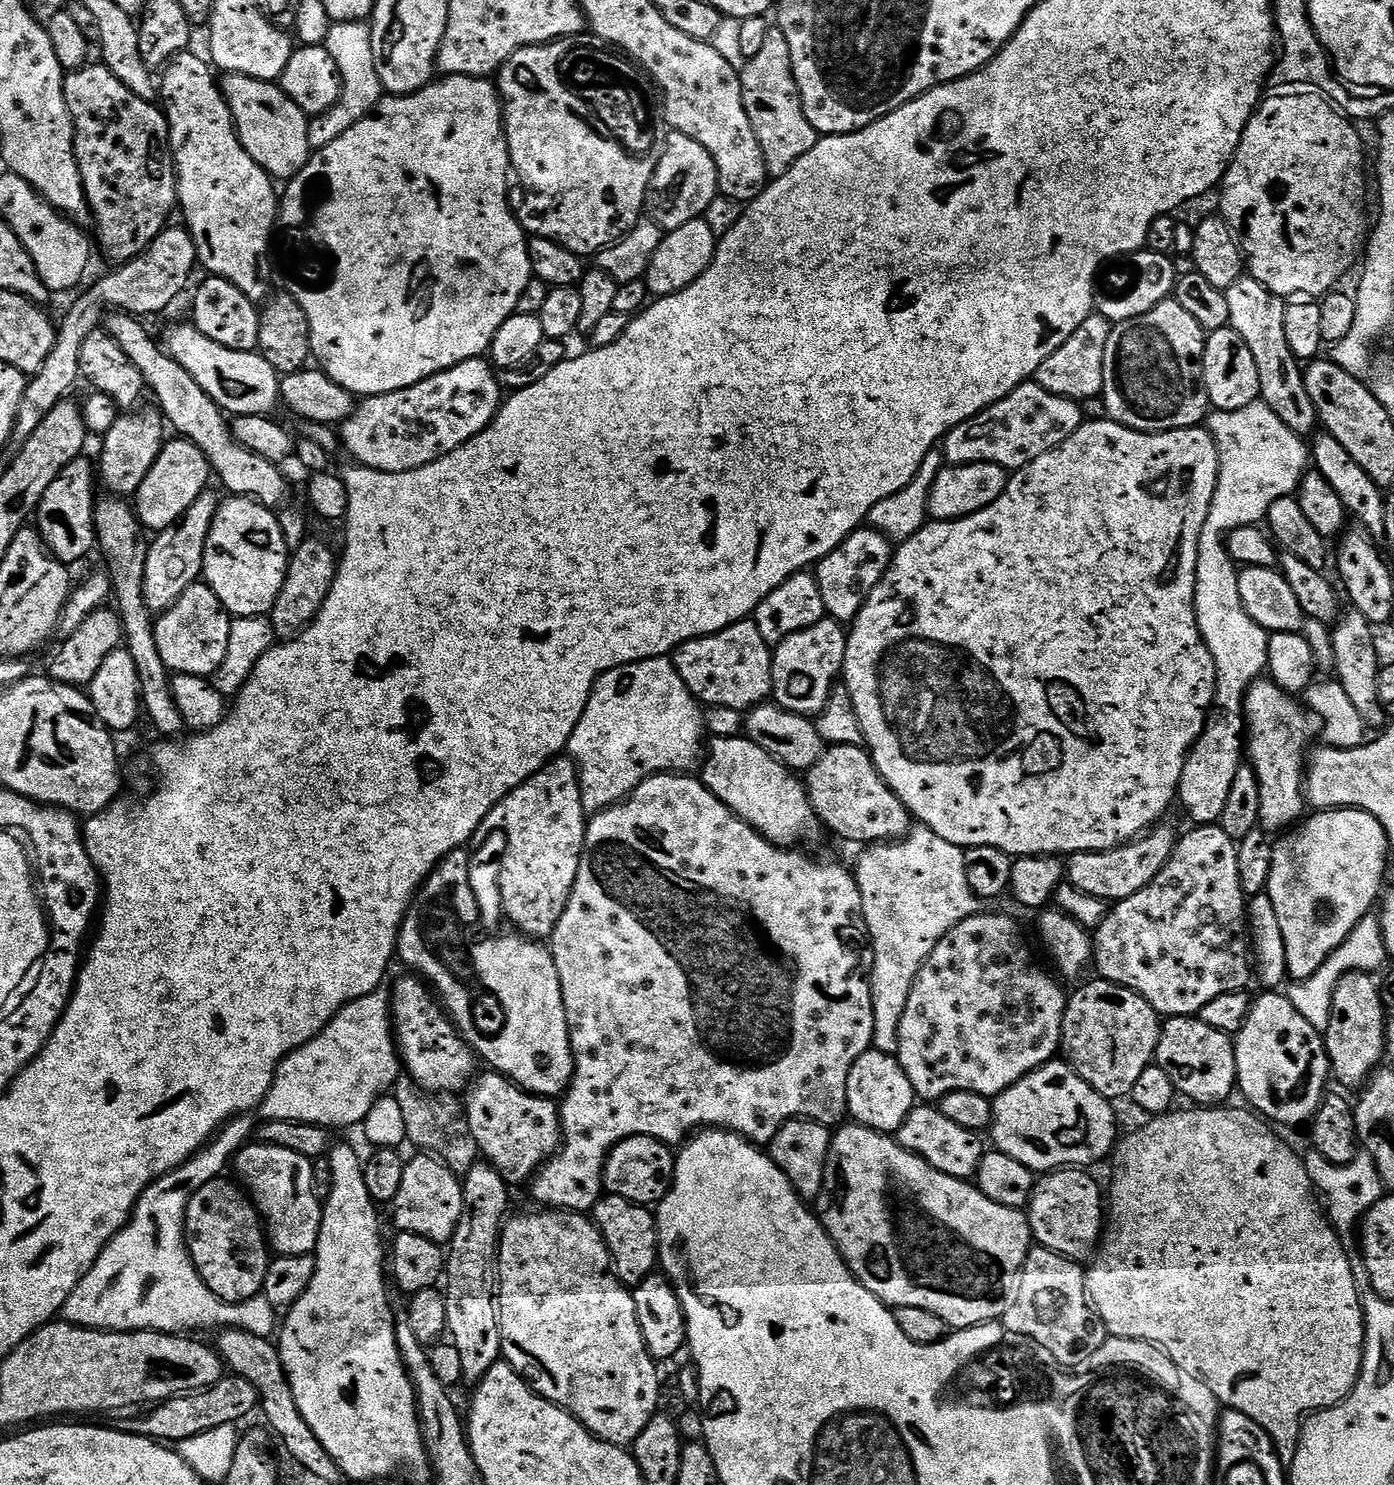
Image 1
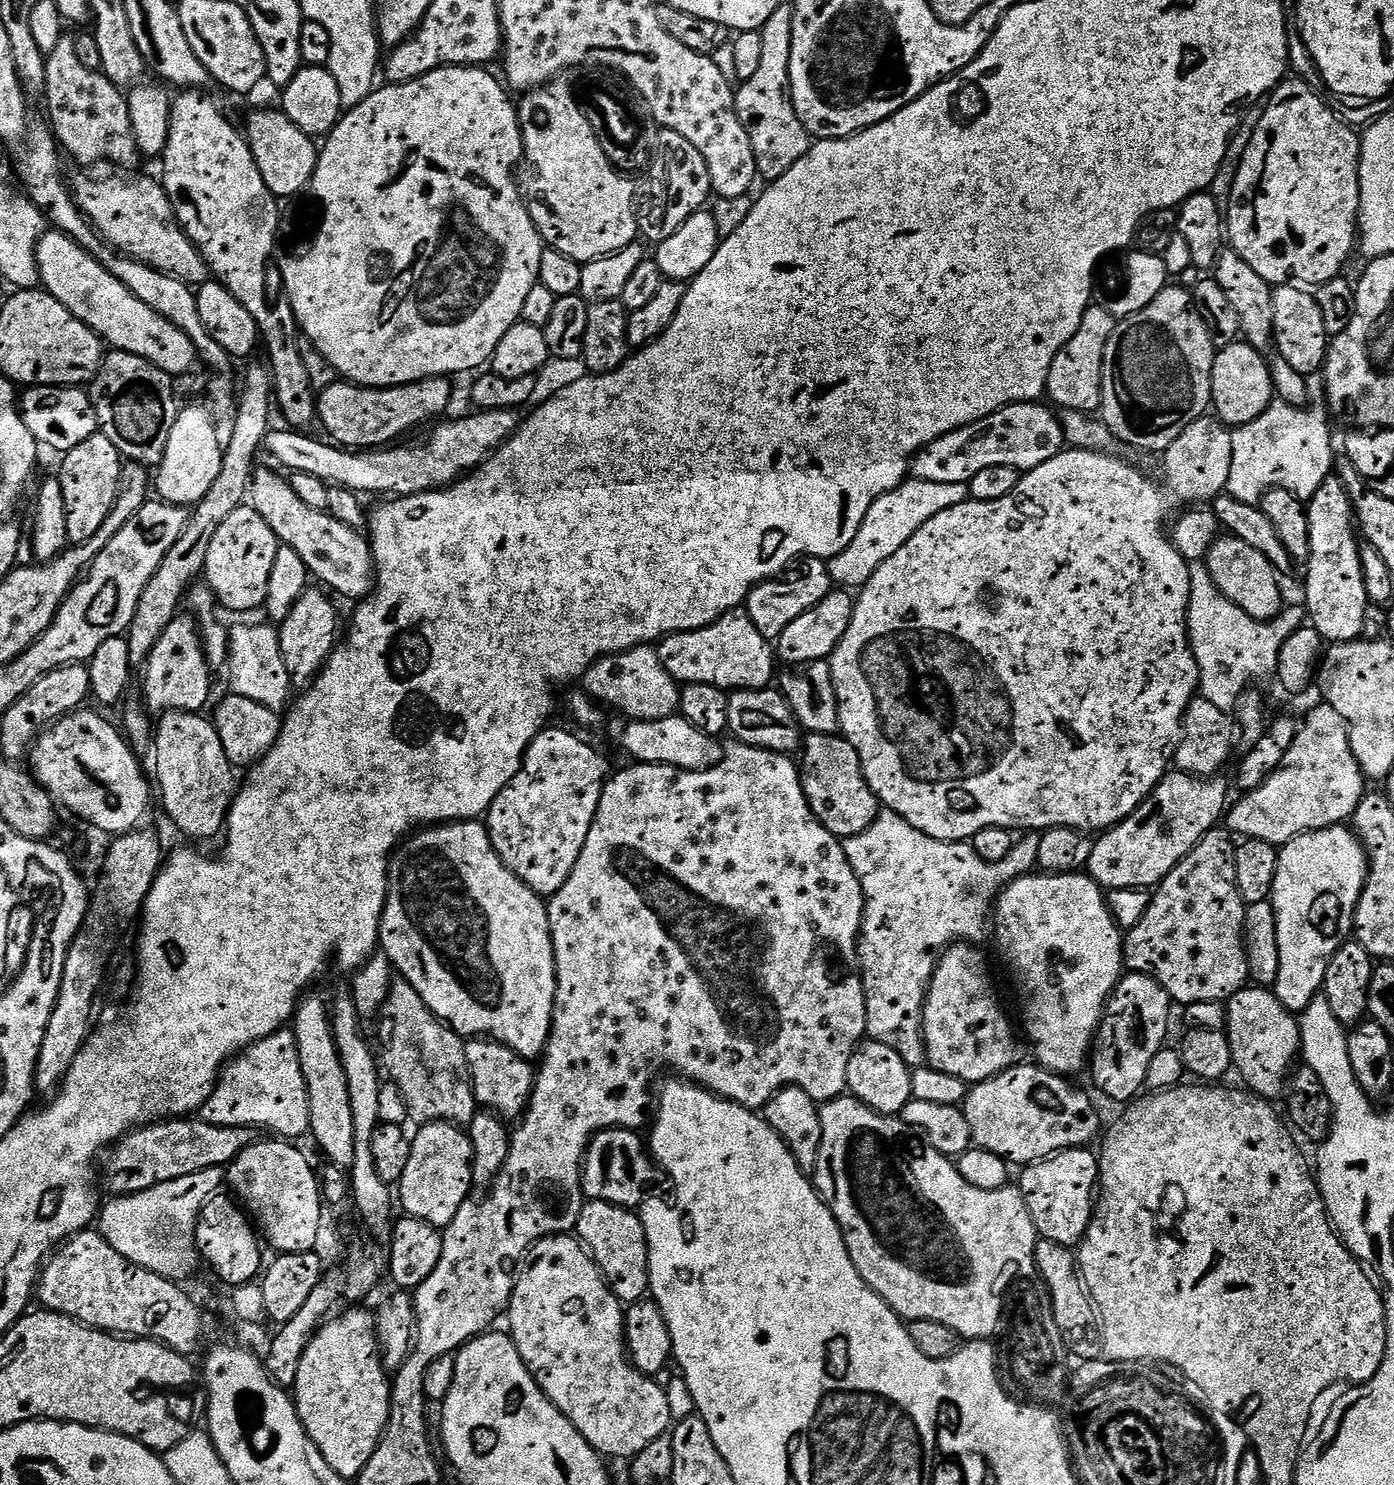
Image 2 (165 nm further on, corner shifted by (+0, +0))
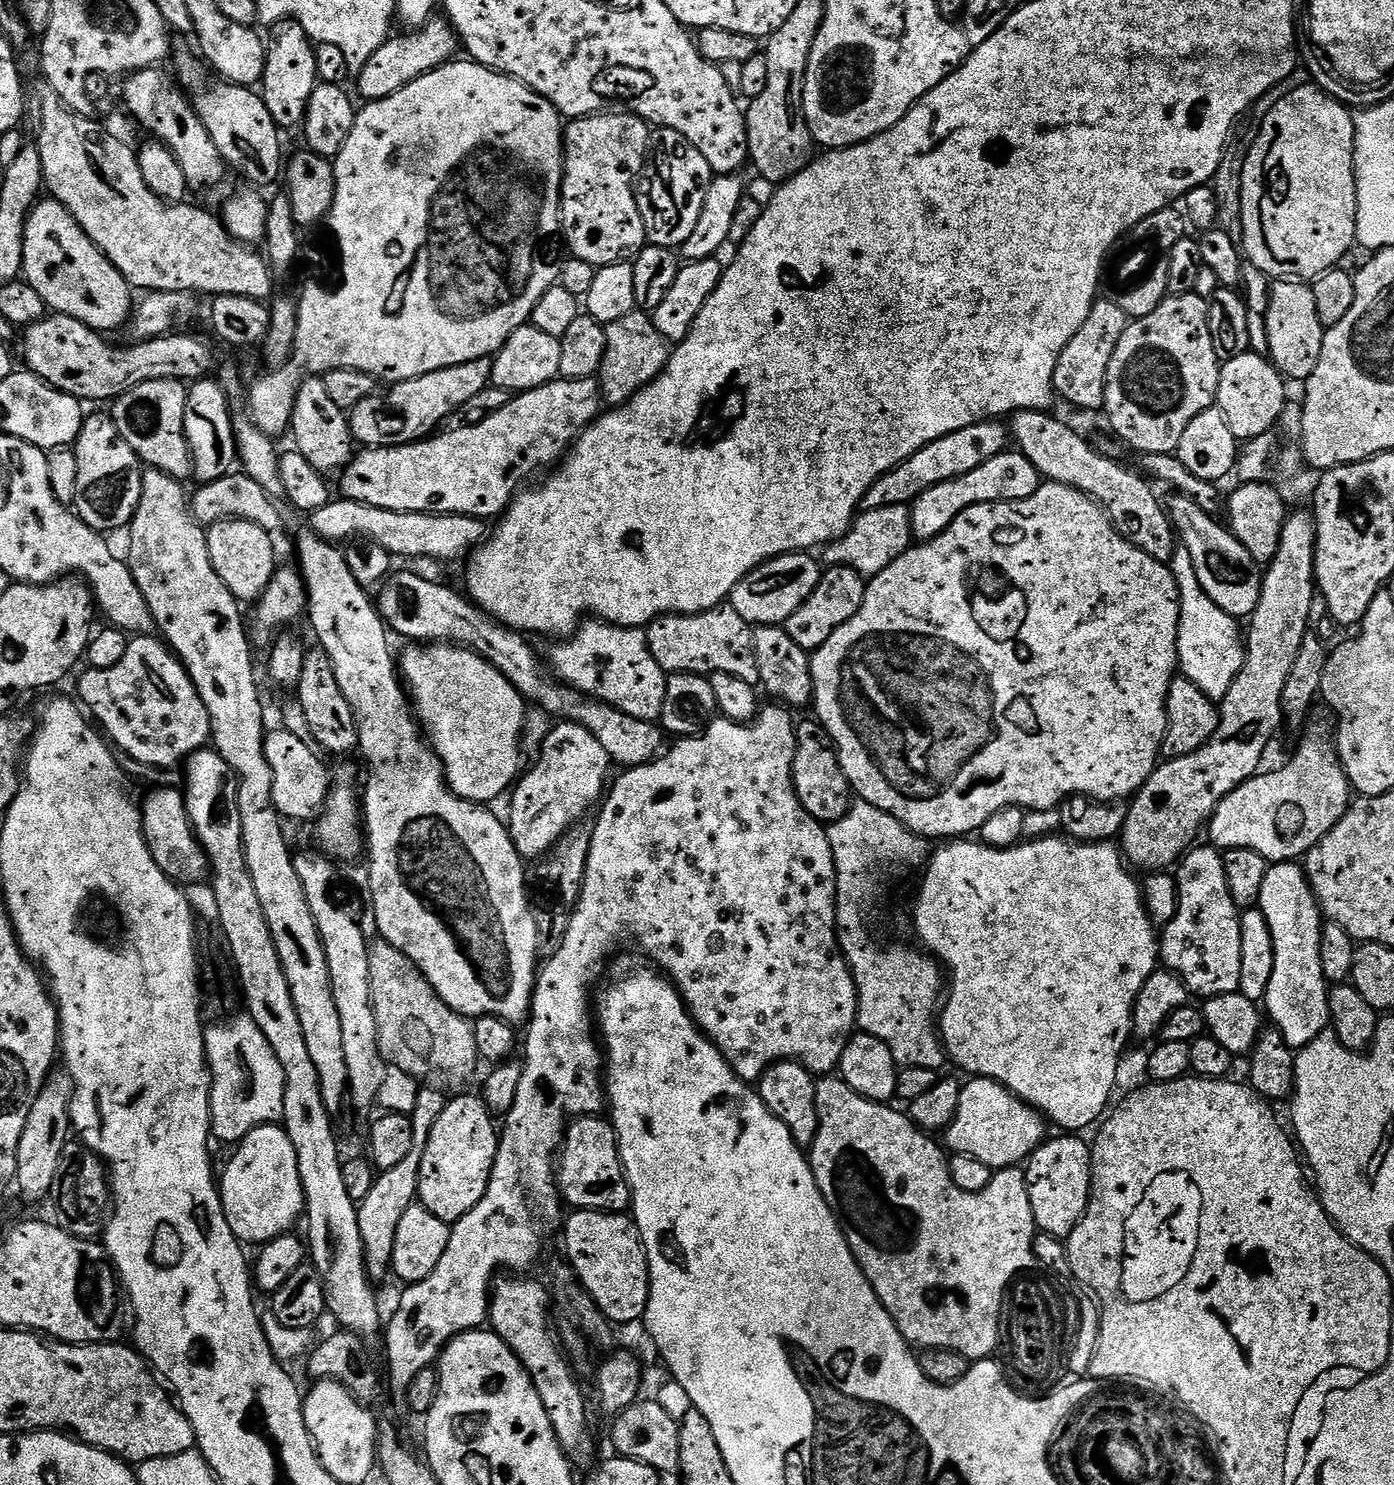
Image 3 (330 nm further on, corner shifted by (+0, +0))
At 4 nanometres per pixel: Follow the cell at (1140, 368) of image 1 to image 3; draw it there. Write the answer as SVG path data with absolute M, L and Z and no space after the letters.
M1187 292L1181 296L1169 295L1146 318L1132 320L1118 338L1114 358L1110 358L1110 370L1106 378L1106 398L1103 411L1108 412L1112 428L1140 454L1175 453L1180 446L1186 426L1206 409L1216 404L1216 391L1220 381L1221 361L1216 356L1214 342L1208 325L1208 301Z

